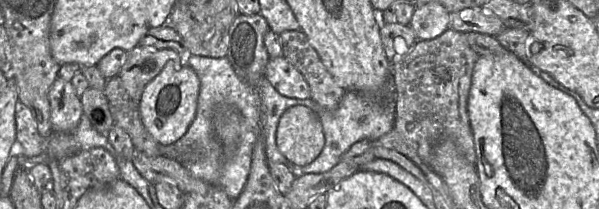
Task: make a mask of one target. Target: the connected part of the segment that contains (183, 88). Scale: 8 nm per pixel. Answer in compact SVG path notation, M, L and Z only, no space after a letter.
M169 61L163 70L150 81L139 100L139 111L143 125L161 145L170 145L187 132L197 112L200 80L189 65L174 65Z

